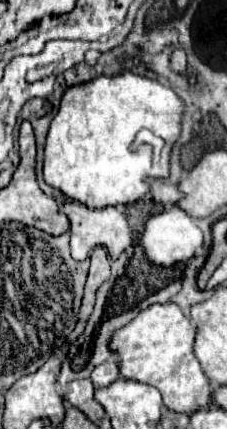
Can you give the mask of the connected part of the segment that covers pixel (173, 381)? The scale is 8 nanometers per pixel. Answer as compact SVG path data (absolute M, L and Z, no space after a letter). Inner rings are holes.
M175 303L151 305L131 323L117 329L109 341L109 349L119 355L119 371L123 379L141 381L159 389L167 409L177 413L193 413L207 407L211 399L209 379L203 375L193 355L195 325L181 313Z

